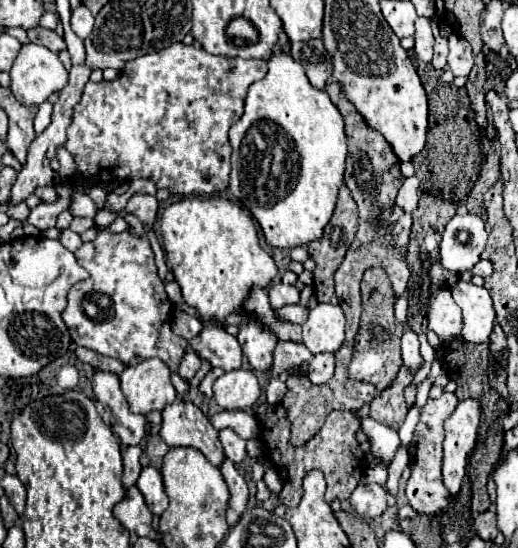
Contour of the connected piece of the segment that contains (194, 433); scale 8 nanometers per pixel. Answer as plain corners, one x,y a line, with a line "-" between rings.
176,401
164,407
160,437
166,441
168,447
198,449
214,467
220,467
226,459
224,449
218,443
218,431
192,403

